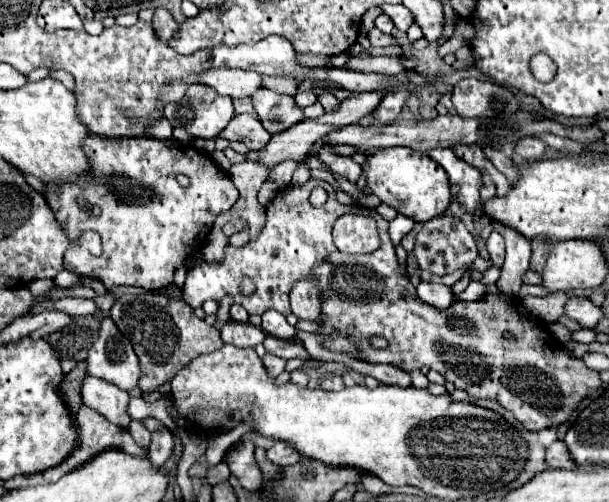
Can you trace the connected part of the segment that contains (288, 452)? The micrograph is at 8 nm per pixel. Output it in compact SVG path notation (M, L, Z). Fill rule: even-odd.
M276 442L272 448L266 450L266 458L272 462L272 464L278 464L278 466L292 466L296 462L302 460L300 452L296 450L294 444L290 442Z

